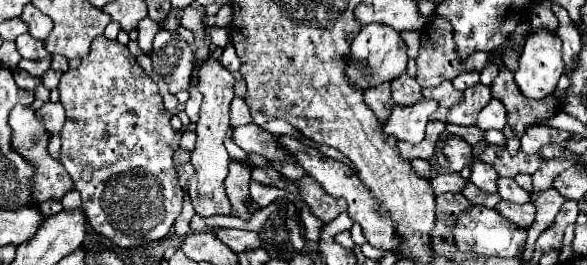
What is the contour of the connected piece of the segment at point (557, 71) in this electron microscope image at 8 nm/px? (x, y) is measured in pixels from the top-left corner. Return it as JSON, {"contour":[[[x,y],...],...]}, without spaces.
{"contour":[[[548,28],[530,30],[518,64],[520,66],[514,78],[524,96],[540,100],[552,94],[564,74],[562,44],[558,34]]]}

